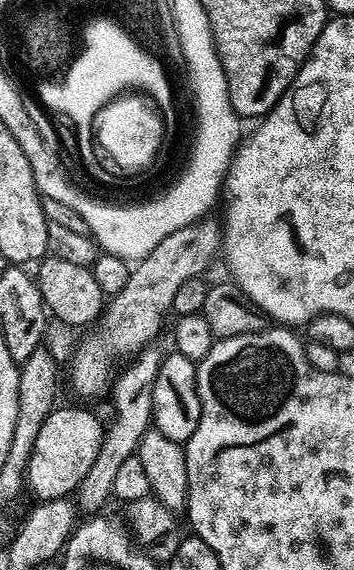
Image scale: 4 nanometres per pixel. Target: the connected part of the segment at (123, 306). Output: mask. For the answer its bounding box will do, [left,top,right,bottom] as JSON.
[70,218,220,399]

